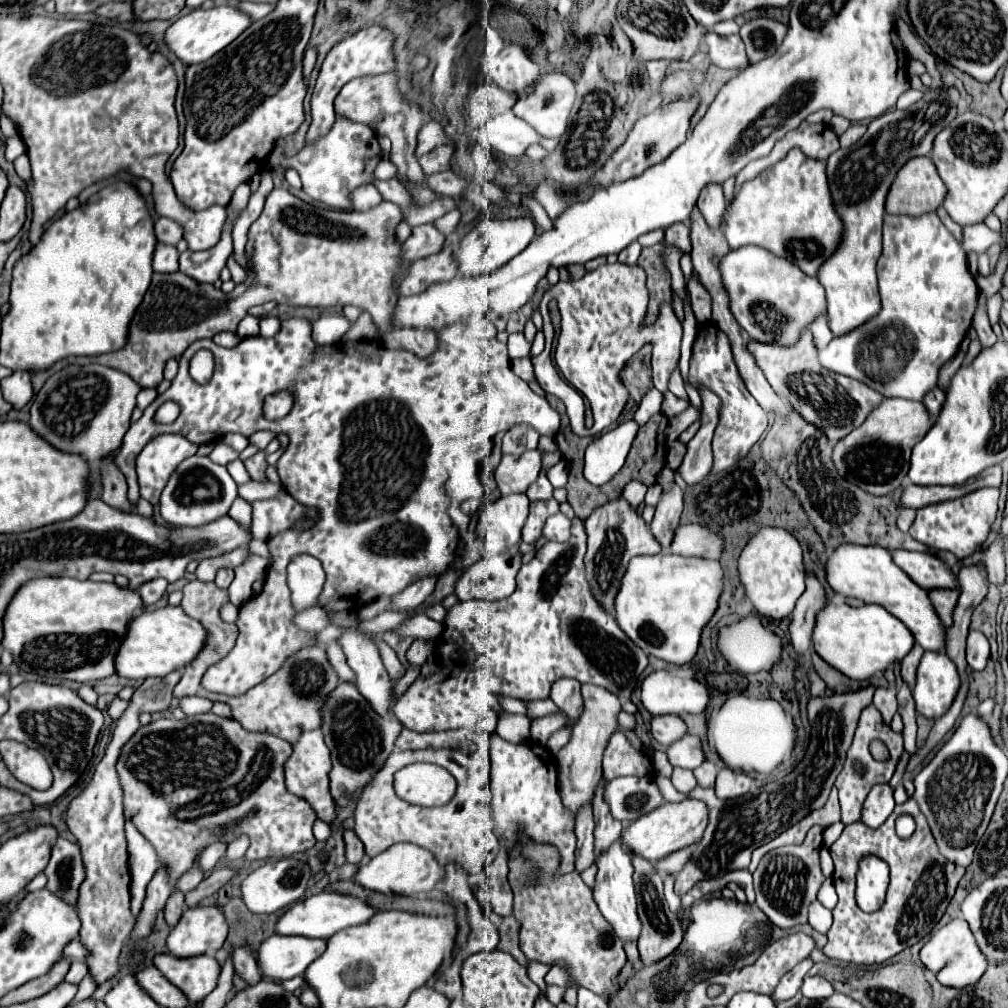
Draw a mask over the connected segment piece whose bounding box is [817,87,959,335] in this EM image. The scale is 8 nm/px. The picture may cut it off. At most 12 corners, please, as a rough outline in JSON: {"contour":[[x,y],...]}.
{"contour":[[931,89],[829,155],[843,239],[817,279],[833,335],[881,311],[887,191],[959,93]]}

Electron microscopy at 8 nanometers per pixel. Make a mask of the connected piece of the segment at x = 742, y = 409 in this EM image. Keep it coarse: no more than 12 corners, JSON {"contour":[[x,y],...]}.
{"contour":[[699,327],[691,385],[721,399],[713,471],[735,465],[767,429],[729,339]]}

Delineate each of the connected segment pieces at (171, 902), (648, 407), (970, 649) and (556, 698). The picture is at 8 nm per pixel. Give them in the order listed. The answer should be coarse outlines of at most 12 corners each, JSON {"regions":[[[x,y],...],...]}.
{"regions":[[[173,891],[165,905],[169,927],[181,919],[183,893]],[[649,389],[637,409],[635,421],[647,423],[661,413],[663,393]],[[969,631],[967,663],[983,671],[989,659],[989,641],[981,631]],[[559,679],[551,689],[553,703],[571,723],[583,713],[581,683]]]}

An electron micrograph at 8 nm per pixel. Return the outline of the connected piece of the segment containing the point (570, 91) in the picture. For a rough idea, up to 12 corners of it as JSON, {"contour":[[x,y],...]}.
{"contour":[[543,73],[513,113],[539,135],[561,137],[575,101],[563,73]]}

